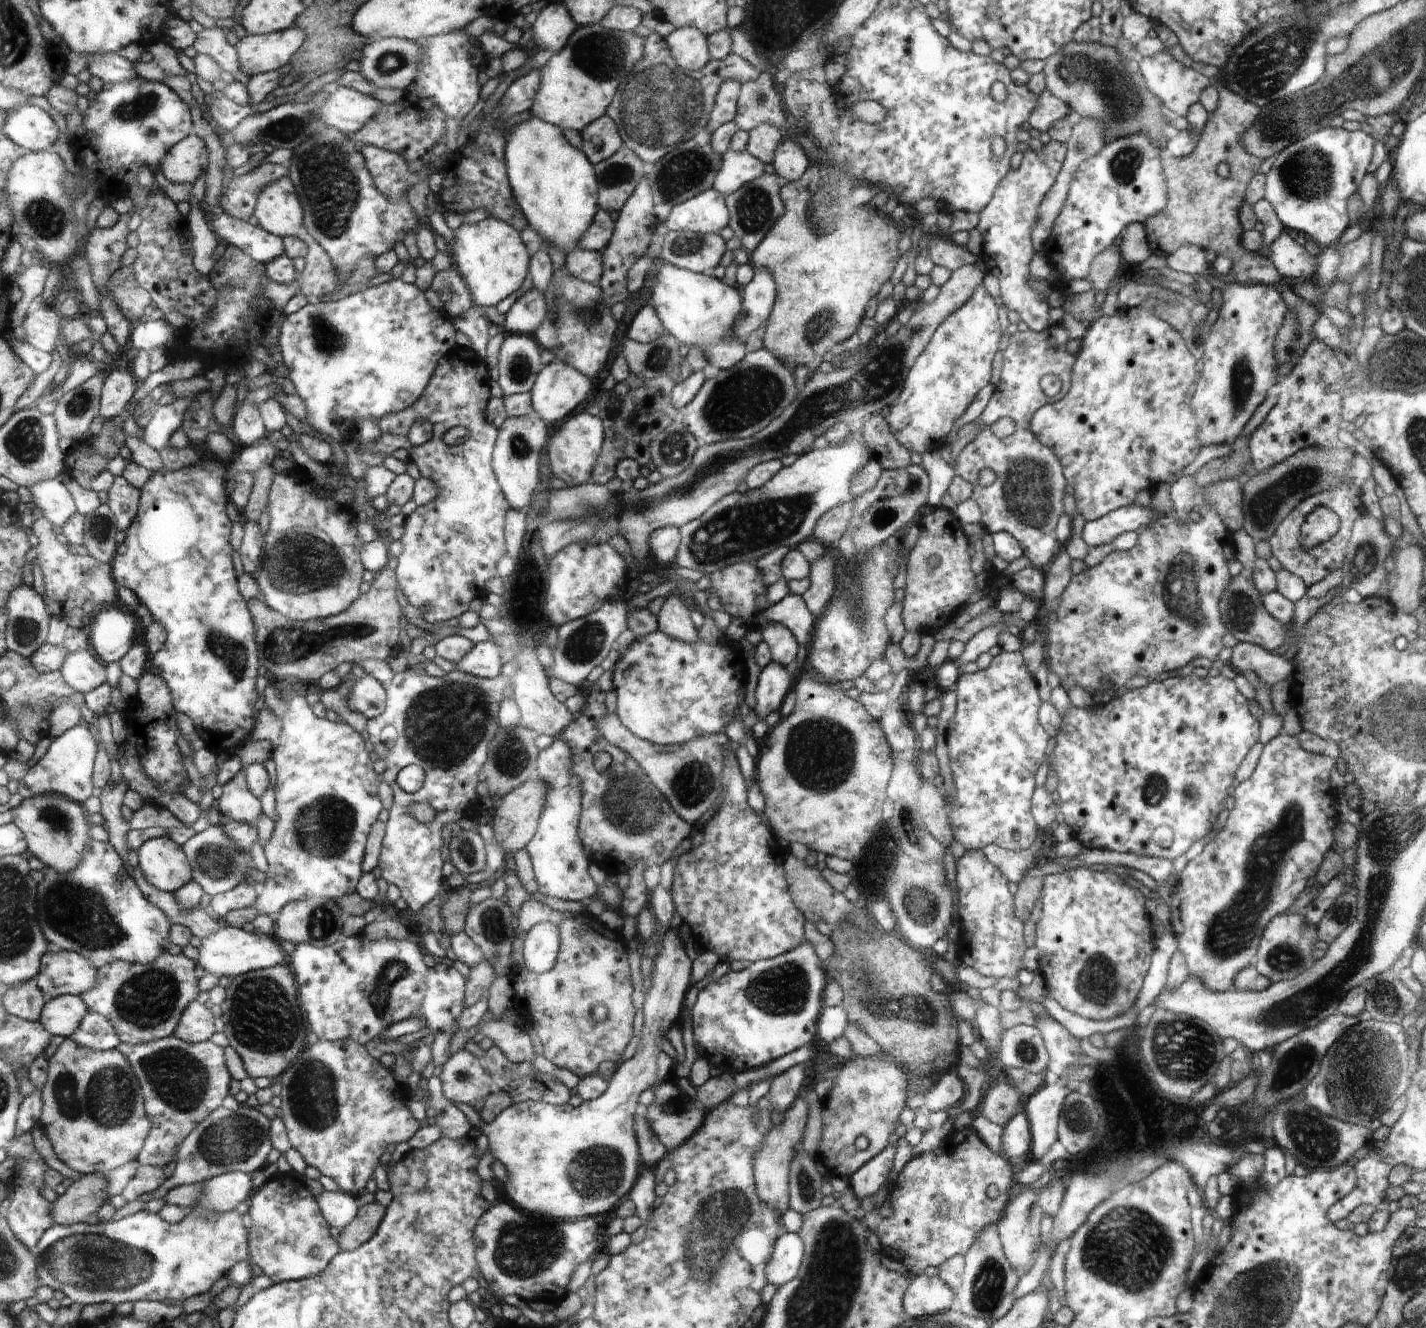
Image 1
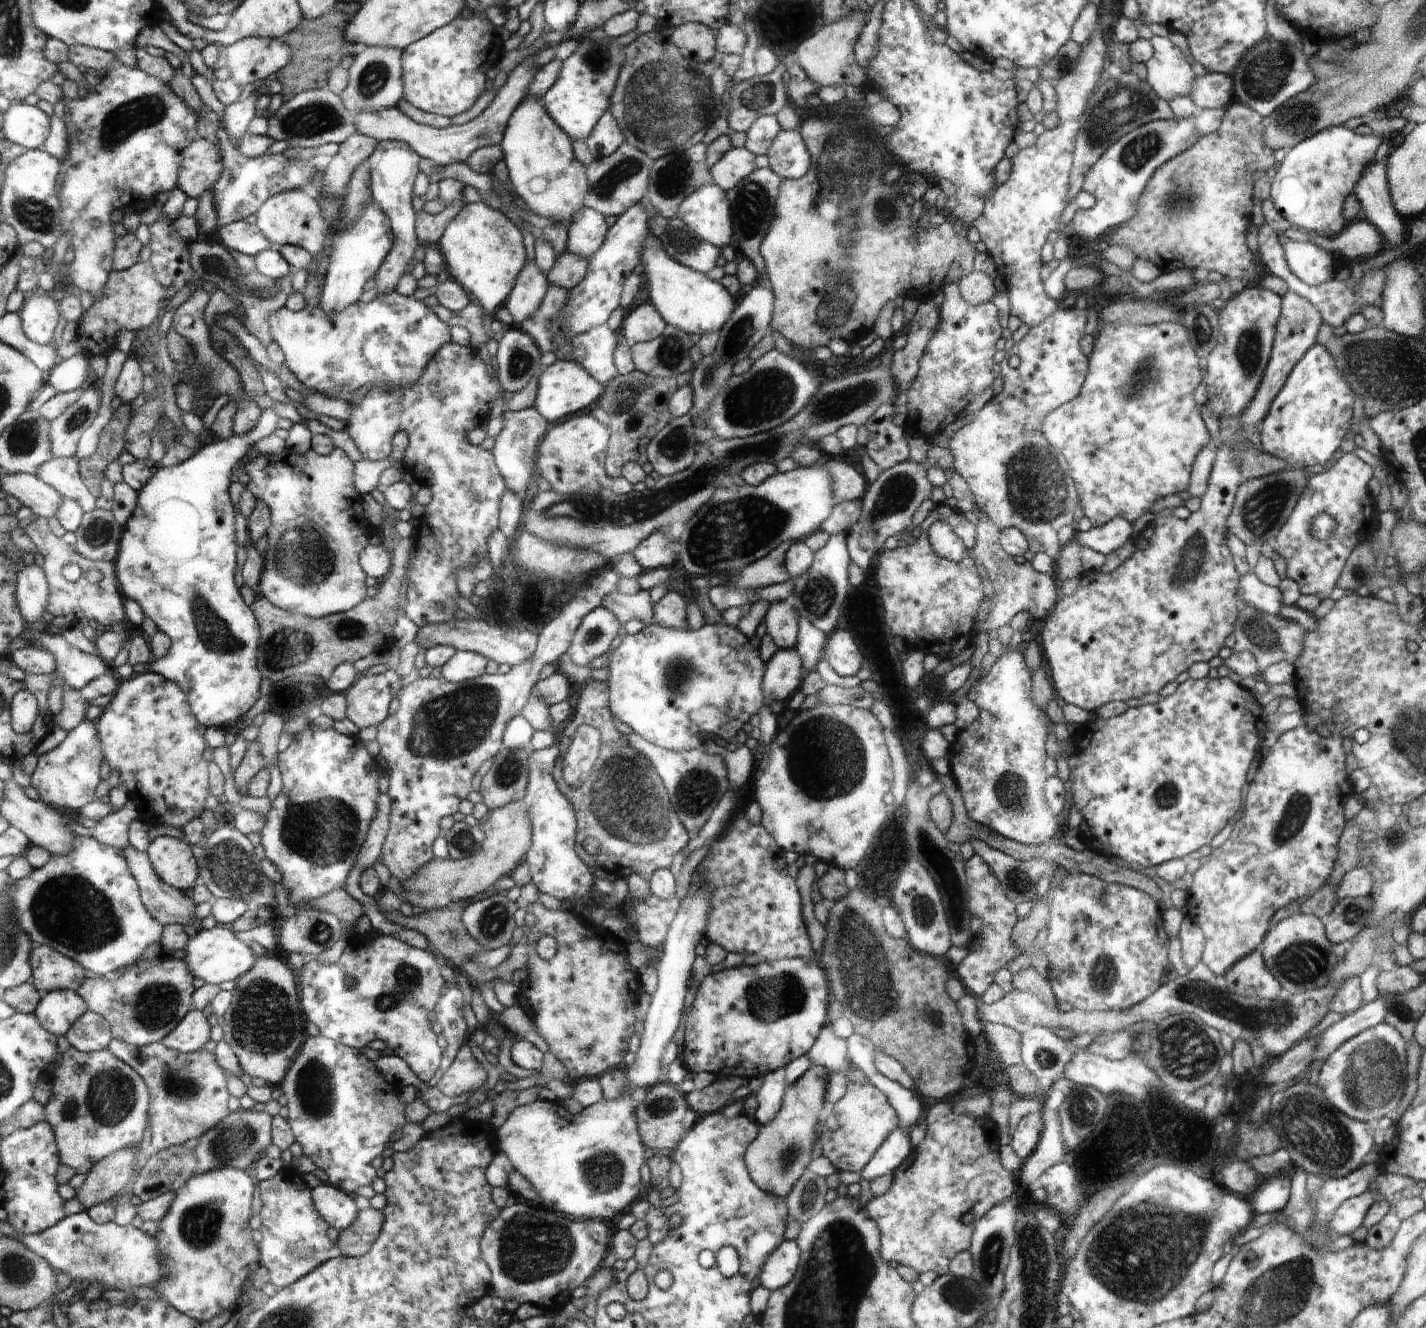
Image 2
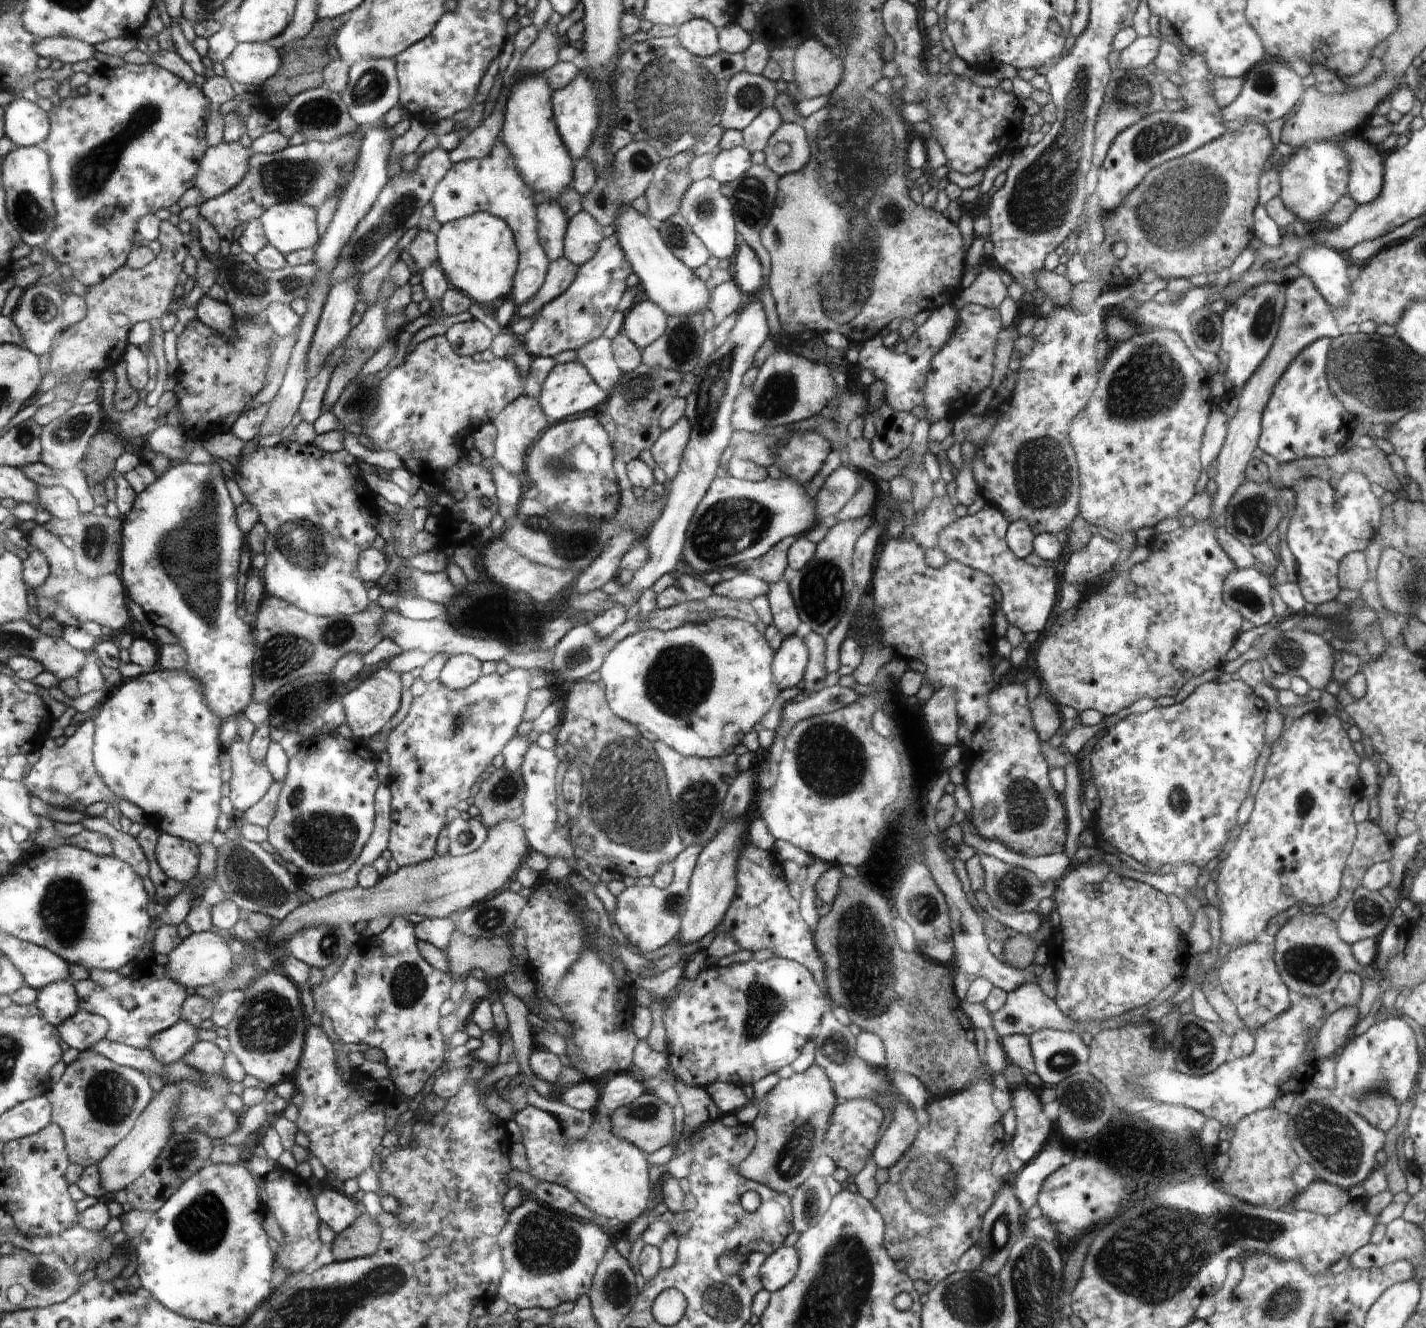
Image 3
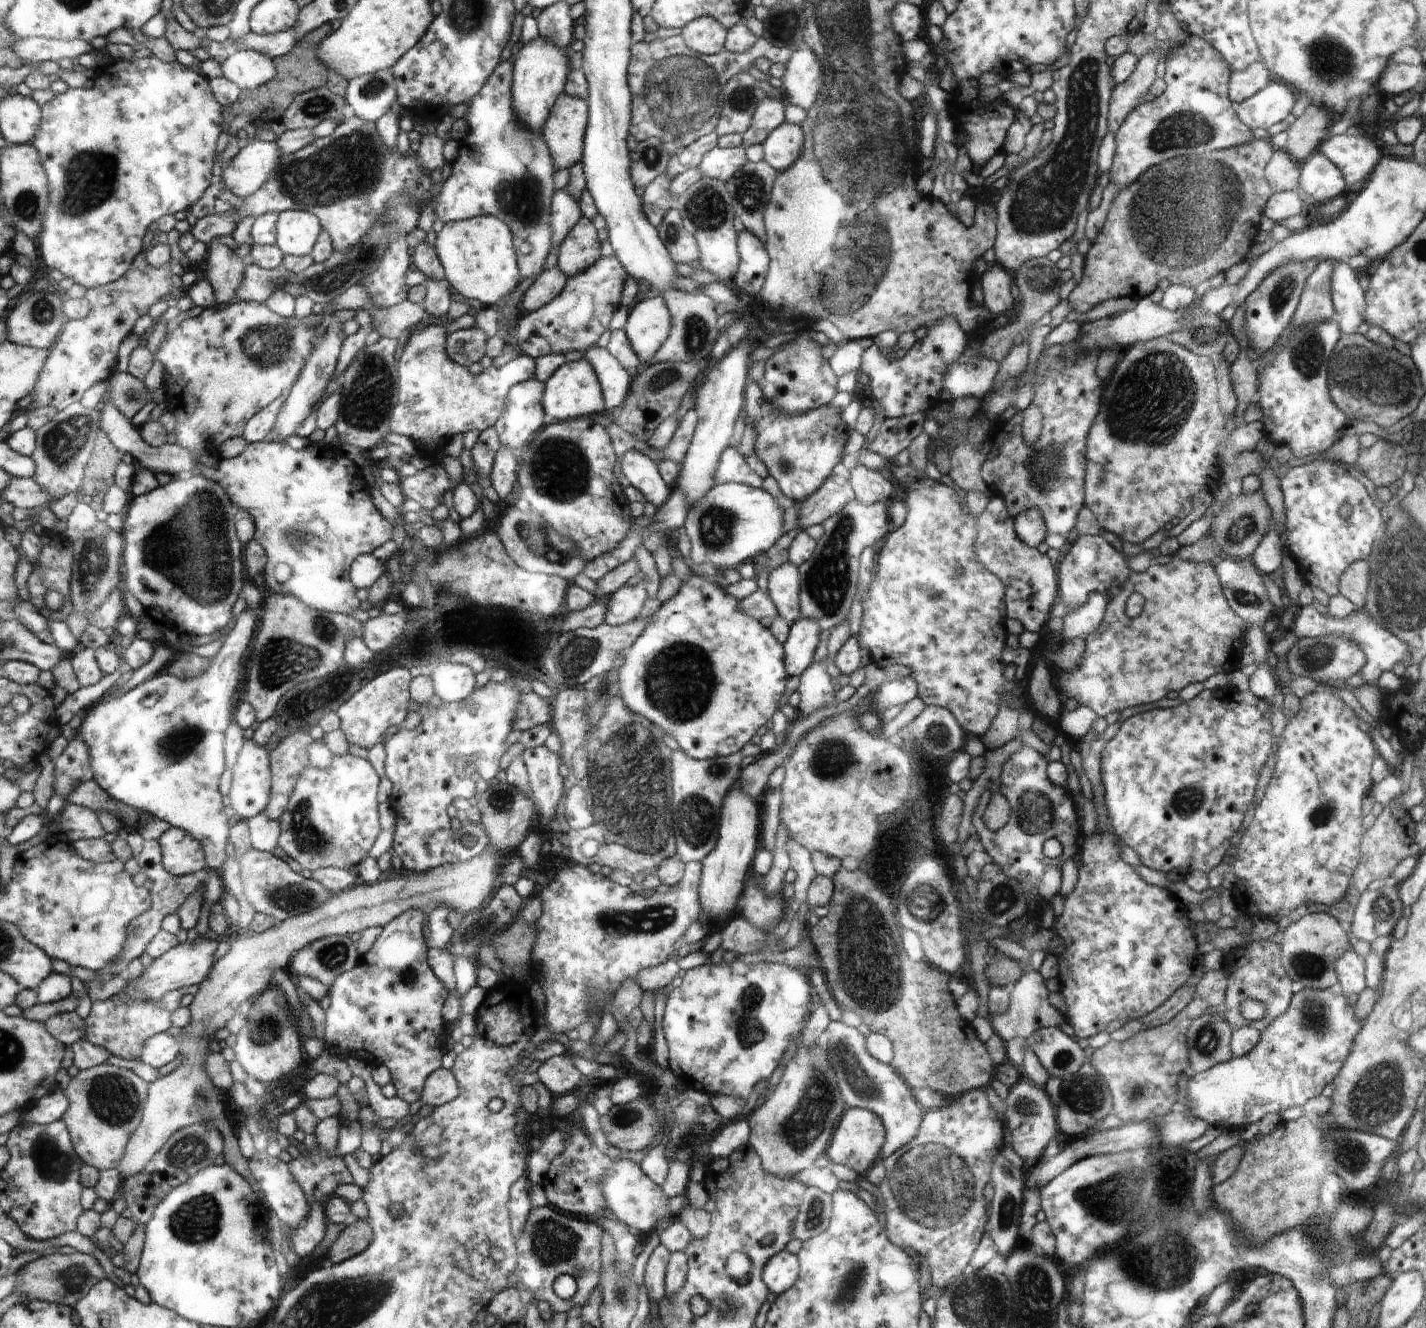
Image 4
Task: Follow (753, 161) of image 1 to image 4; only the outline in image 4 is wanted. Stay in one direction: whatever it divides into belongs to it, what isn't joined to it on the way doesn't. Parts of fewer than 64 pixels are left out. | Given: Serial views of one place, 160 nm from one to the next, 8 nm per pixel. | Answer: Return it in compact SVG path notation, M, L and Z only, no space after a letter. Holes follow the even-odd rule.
M716 145L704 154L697 169L704 177L726 182L746 161L744 147L724 148Z

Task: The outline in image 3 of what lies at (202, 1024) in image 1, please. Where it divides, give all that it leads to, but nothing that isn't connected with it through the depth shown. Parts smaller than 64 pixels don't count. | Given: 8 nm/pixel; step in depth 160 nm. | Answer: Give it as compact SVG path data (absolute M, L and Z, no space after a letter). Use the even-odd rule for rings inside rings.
M180 1020L152 1038L150 1049L166 1065L178 1062L197 1042L197 1028L193 1023Z

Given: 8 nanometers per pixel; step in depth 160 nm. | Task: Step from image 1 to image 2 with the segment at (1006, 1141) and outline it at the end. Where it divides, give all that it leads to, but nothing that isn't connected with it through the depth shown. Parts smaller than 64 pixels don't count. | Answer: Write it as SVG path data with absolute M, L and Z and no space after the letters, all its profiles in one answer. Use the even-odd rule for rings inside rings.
M1040 1113L1028 1114L1020 1120L1020 1124L1012 1132L1011 1146L1015 1150L1018 1158L1023 1161L1032 1156L1037 1148L1042 1132L1042 1118Z

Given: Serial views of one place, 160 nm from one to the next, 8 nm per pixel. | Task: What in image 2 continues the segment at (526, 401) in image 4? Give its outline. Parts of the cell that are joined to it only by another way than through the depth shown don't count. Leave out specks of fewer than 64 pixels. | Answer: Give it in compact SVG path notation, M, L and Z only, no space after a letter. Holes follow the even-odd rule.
M530 407L521 411L503 411L501 425L491 451L502 476L506 476L506 486L510 486L514 492L520 492L530 484L536 450L540 440L544 440L548 420L535 407Z

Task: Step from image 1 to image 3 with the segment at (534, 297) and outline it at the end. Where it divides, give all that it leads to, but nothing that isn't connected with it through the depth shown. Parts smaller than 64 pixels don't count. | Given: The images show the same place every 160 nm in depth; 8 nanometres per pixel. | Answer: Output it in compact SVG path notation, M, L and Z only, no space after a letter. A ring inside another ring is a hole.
M499 133L496 141L494 141L494 144L485 156L454 163L444 175L444 178L439 180L439 183L435 186L430 200L432 201L432 206L434 206L434 218L442 225L462 217L469 217L482 210L486 210L491 215L495 215L498 218L504 219L504 222L509 223L509 226L513 229L513 235L520 254L520 264L517 266L513 293L511 294L516 306L529 301L540 292L541 286L545 282L546 270L549 270L549 257L539 238L539 220L537 218L537 204L539 201L533 197L534 194L533 188L522 178L522 174L519 173L518 166L516 166L507 144L502 142L501 134Z

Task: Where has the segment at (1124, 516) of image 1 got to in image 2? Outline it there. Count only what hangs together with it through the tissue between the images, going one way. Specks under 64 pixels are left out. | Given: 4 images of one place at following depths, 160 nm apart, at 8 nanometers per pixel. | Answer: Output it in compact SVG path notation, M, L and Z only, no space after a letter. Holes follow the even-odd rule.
M1120 517L1088 531L1077 531L1076 535L1076 539L1082 546L1088 546L1104 555L1116 552L1130 538L1134 538L1132 522Z

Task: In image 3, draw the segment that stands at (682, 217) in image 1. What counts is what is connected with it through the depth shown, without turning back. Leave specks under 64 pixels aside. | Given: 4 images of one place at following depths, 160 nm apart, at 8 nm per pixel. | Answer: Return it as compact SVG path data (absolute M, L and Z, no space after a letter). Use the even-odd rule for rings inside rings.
M710 177L693 181L681 202L680 212L689 222L694 234L706 245L711 256L718 260L731 260L736 256L736 230L734 230L733 206L726 198L723 186Z

